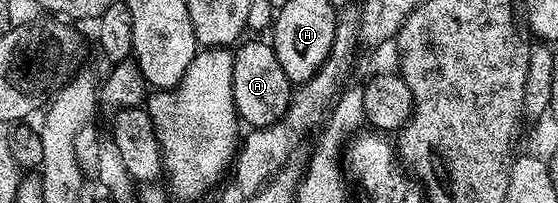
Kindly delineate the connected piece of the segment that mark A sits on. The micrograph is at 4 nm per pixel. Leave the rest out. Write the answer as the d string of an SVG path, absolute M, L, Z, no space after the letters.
M247 41L238 44L233 53L233 102L244 124L246 121L253 129L266 129L289 112L291 83L287 75L283 75L283 67L279 67L272 44Z

